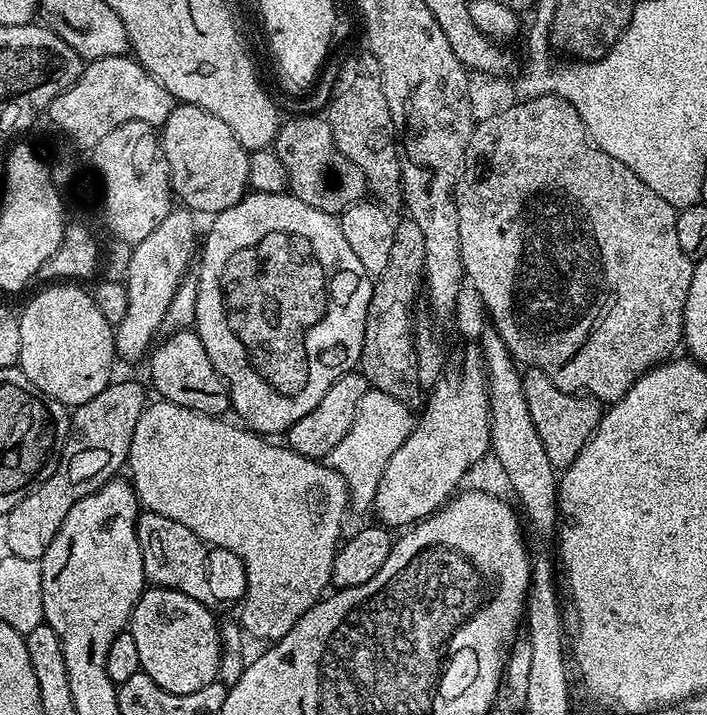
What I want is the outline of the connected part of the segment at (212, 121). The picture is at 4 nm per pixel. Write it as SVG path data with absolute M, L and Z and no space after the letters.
M177 103L172 109L172 116L166 118L166 122L162 126L162 143L166 162L172 171L172 191L178 197L179 203L187 206L193 213L215 214L221 212L234 206L249 191L249 149L240 145L238 138L234 138L234 130L230 130L230 126L223 124L222 118L214 118L214 114L210 114L210 110Z

